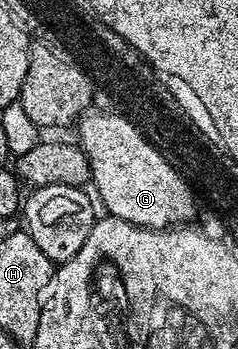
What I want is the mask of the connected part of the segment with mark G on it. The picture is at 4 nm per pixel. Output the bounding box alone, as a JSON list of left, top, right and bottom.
[76,111,195,229]

